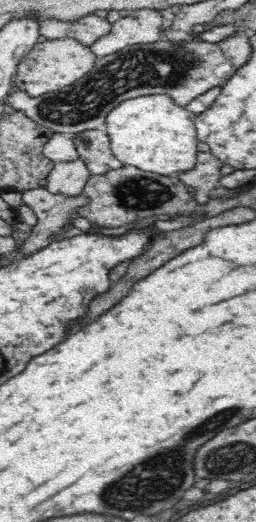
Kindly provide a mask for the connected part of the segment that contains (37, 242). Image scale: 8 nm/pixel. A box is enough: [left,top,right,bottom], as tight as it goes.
[20,188,89,257]

